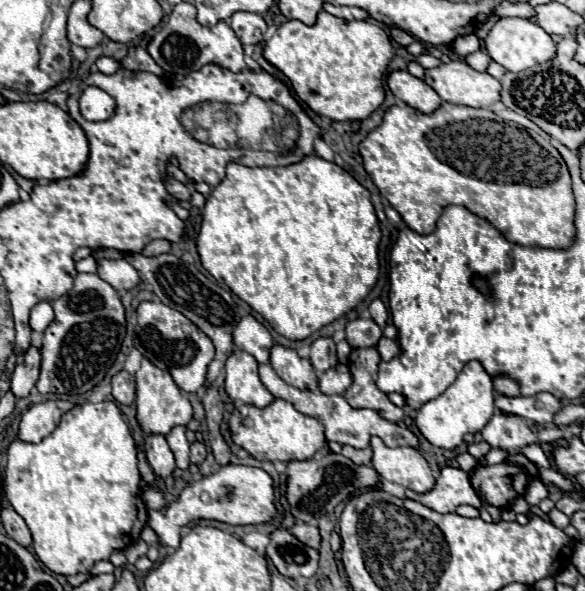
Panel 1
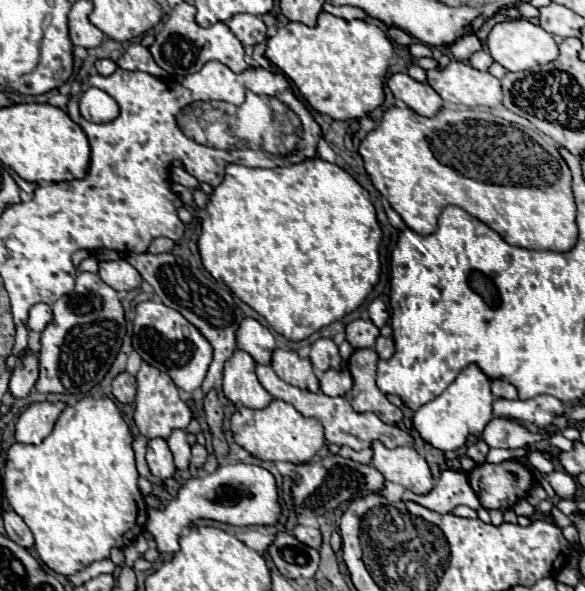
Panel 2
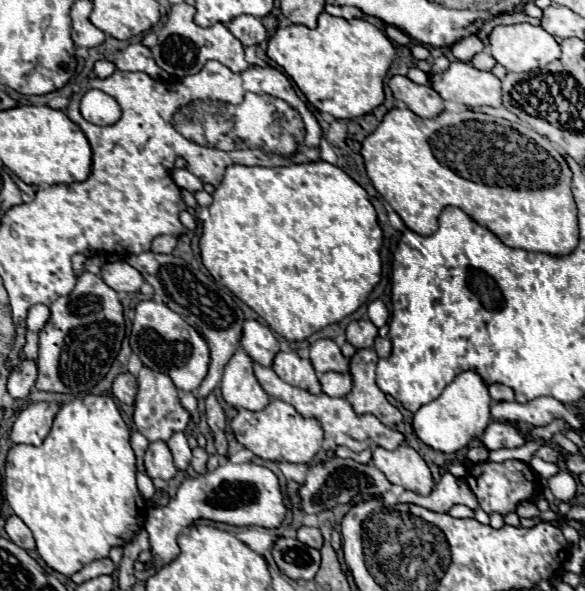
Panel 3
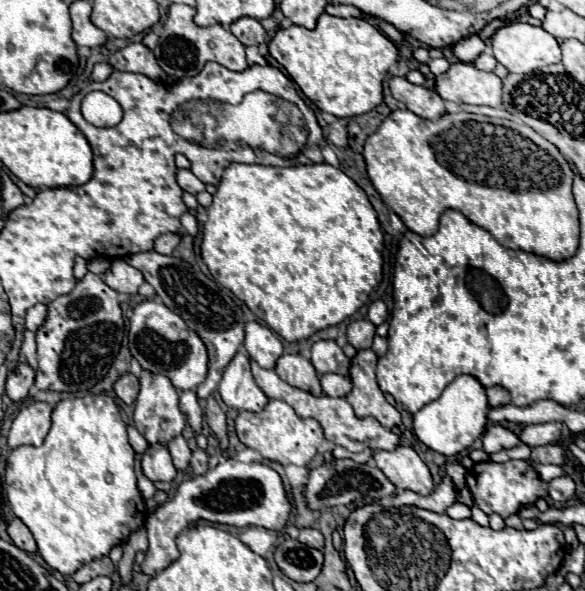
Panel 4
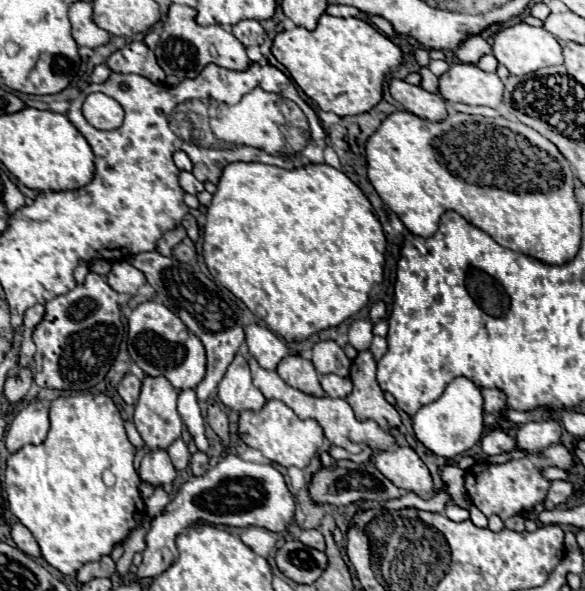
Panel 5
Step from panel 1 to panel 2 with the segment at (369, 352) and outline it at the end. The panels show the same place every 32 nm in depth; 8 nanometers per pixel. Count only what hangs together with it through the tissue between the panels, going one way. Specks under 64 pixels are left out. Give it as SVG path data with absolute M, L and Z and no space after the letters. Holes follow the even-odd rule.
M362 348L354 350L348 360L348 370L354 378L354 386L350 392L344 394L344 398L352 404L358 412L374 412L380 420L388 424L398 424L402 420L402 410L388 402L386 394L382 394L376 386L376 364L378 364L378 352L374 348Z

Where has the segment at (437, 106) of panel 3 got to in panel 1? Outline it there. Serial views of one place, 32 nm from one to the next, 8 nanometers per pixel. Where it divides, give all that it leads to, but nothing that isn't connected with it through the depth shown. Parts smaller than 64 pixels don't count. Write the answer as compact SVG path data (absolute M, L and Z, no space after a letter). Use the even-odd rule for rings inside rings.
M408 70L390 72L386 84L396 98L404 100L408 106L424 114L434 112L442 104L442 98L424 80L412 76Z

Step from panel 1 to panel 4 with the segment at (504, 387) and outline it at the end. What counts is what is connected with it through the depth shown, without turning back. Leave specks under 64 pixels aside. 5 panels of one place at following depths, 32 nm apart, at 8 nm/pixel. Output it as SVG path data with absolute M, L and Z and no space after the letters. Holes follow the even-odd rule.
M500 386L488 388L486 394L488 394L488 400L490 400L490 406L500 406L500 404L508 404L510 402L508 390L506 388L500 388Z

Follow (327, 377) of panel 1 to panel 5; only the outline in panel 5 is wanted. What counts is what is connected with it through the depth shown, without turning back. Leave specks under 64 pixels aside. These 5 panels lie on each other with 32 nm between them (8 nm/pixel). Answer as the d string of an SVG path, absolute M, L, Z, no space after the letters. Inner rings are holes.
M336 374L320 376L320 384L322 384L324 392L332 398L346 398L352 390L350 378L342 378L342 376L336 376Z

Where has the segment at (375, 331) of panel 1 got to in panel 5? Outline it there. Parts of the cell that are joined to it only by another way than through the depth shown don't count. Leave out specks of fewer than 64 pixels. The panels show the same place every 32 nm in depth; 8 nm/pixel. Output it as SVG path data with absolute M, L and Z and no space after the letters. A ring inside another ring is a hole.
M354 320L348 328L348 342L360 352L360 350L368 350L372 344L372 328L374 324L370 320Z

